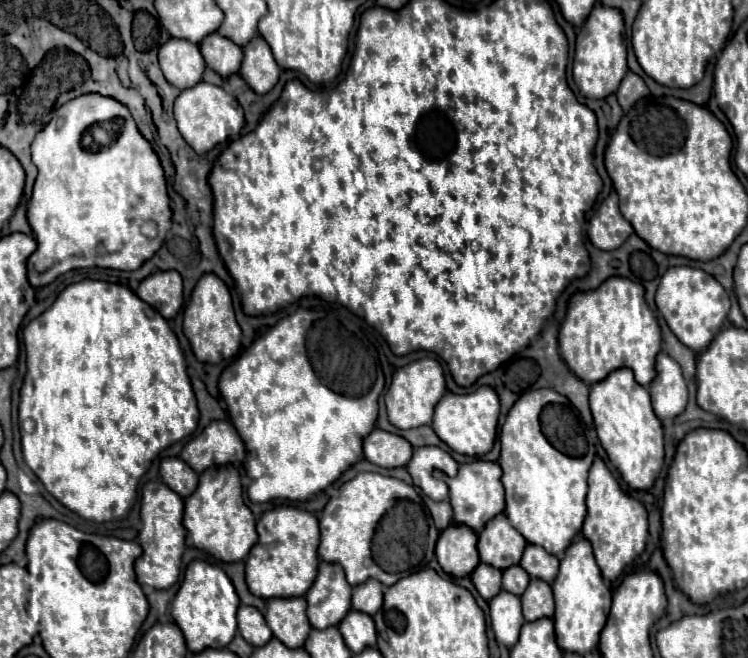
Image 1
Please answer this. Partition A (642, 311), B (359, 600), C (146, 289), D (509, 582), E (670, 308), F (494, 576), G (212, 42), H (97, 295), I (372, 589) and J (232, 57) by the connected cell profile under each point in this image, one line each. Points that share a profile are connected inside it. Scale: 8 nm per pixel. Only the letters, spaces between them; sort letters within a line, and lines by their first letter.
A
B I
C
D
E
F
G J
H

